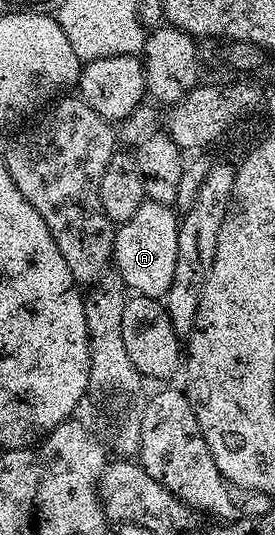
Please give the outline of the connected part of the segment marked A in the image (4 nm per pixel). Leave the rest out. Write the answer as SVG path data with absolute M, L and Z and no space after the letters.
M145 201L138 213L130 217L130 221L116 227L112 263L129 292L163 300L174 281L174 265L178 262L179 228L180 219L172 207L151 201Z

